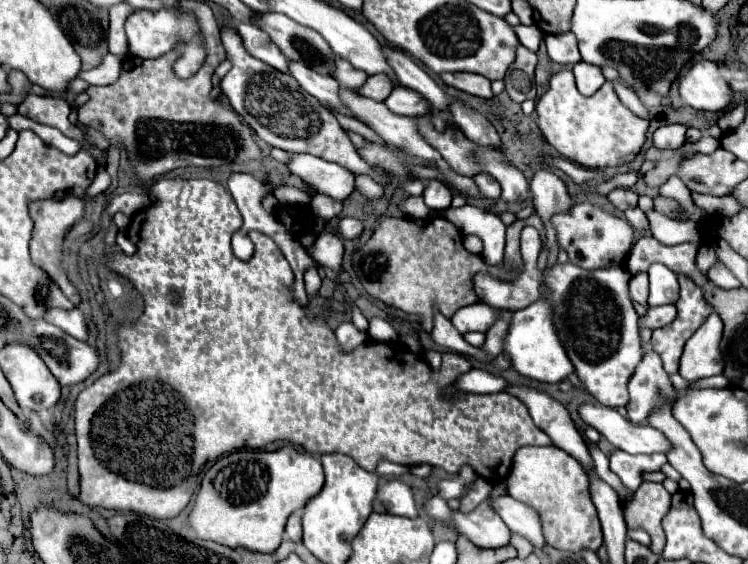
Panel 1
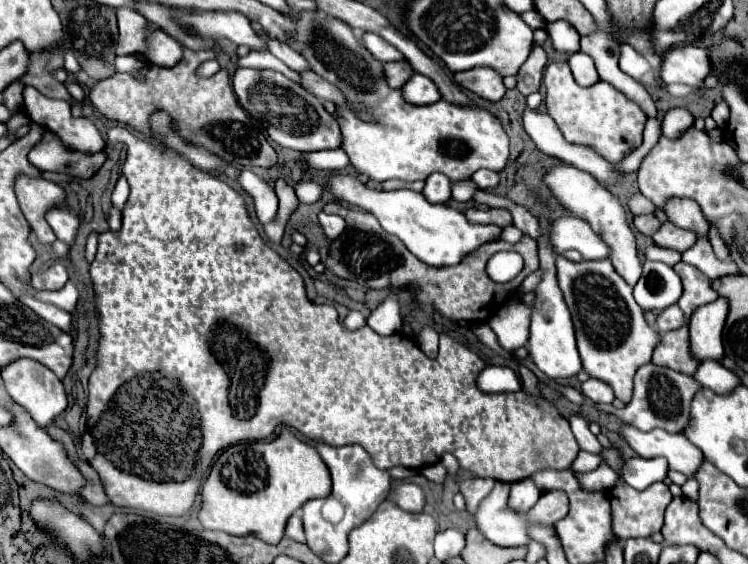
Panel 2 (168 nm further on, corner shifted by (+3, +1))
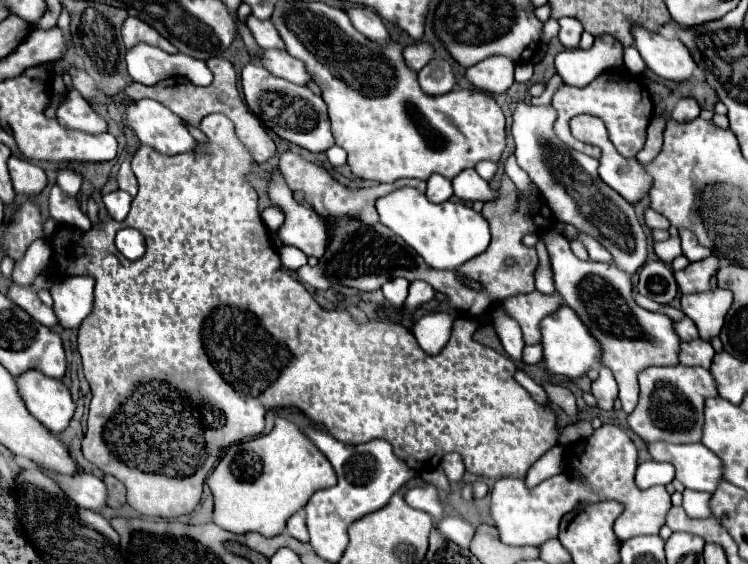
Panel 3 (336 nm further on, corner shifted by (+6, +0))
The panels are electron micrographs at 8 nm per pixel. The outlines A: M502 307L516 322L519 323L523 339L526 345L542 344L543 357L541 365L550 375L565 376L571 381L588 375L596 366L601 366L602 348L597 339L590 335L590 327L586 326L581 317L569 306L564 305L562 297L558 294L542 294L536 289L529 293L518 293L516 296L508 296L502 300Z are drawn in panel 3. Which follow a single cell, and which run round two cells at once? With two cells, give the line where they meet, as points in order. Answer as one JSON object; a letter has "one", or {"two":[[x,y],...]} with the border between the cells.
{"A":{"two":[[563,305],[547,315],[539,323],[540,342]]}}

